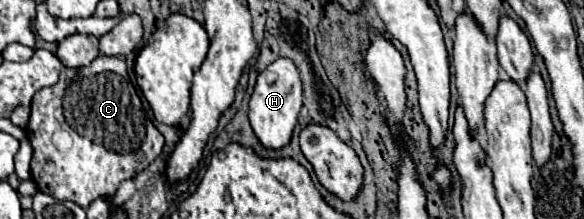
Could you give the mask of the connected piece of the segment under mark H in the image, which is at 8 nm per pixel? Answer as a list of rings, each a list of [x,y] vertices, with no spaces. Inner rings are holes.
[[[278,57],[272,61],[256,79],[254,91],[250,95],[250,125],[264,147],[280,149],[284,147],[294,131],[294,125],[298,121],[298,113],[302,107],[302,81],[300,73],[292,59]]]

